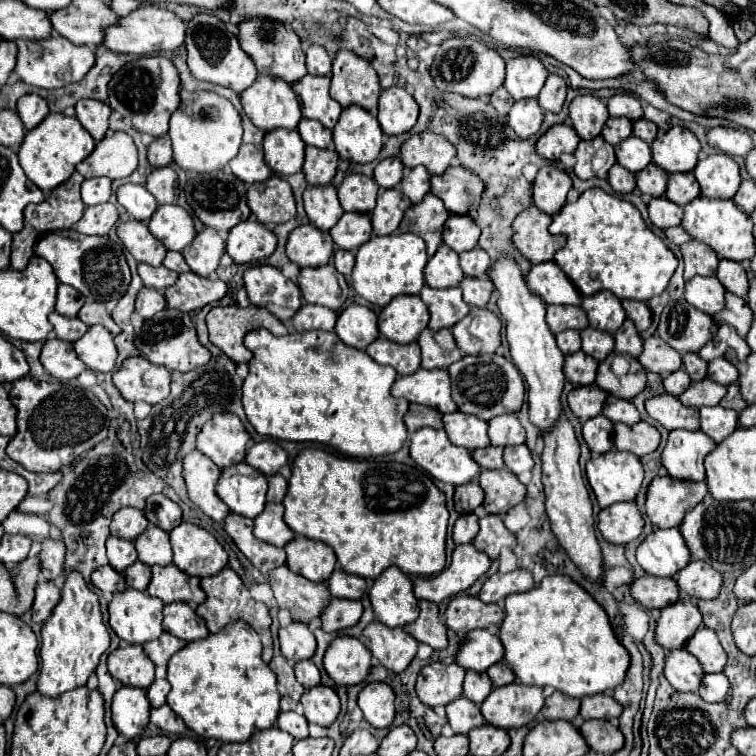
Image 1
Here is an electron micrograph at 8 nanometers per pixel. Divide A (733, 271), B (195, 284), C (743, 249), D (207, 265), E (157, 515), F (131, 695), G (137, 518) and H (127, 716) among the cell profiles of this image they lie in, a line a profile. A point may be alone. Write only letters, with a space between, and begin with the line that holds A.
A
B
C
D
E
F H
G

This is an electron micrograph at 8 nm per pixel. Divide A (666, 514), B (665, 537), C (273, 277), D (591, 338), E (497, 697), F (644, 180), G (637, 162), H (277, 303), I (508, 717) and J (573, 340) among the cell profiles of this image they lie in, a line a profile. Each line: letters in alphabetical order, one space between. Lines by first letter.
A
B
C H
D
E I
F
G
J

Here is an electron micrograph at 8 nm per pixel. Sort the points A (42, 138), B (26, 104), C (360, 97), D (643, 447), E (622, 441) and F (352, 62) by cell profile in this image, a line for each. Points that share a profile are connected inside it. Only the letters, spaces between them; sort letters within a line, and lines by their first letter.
A
B
C F
D E

